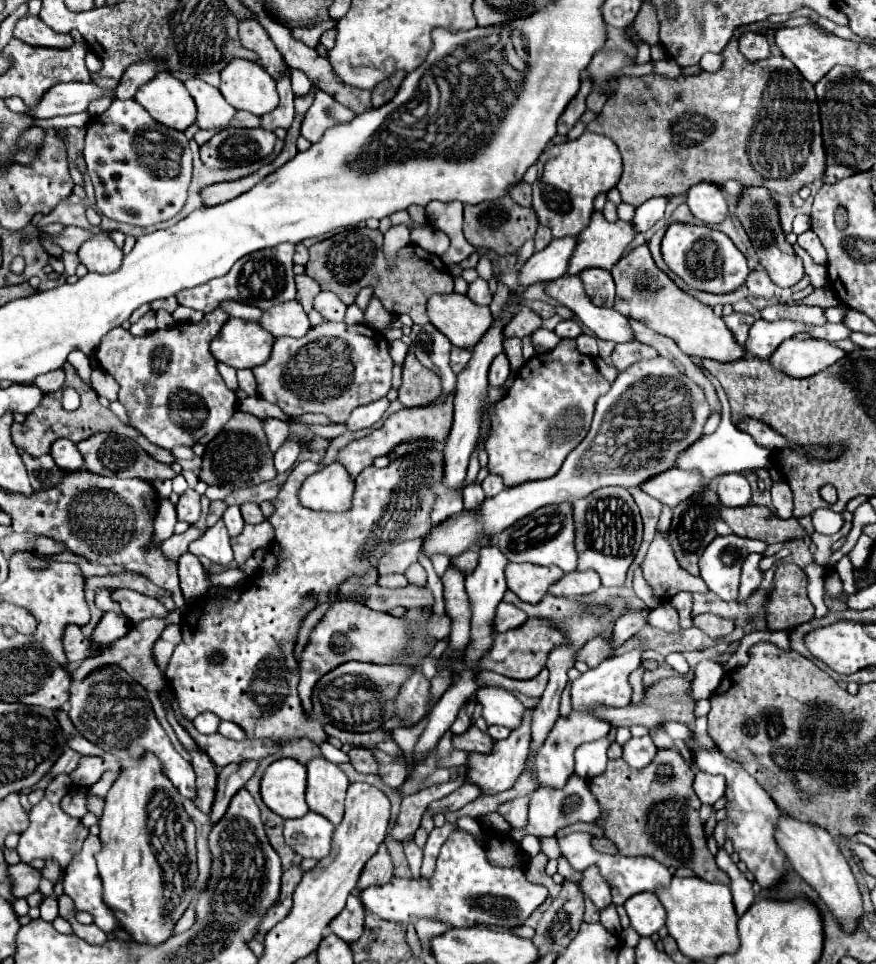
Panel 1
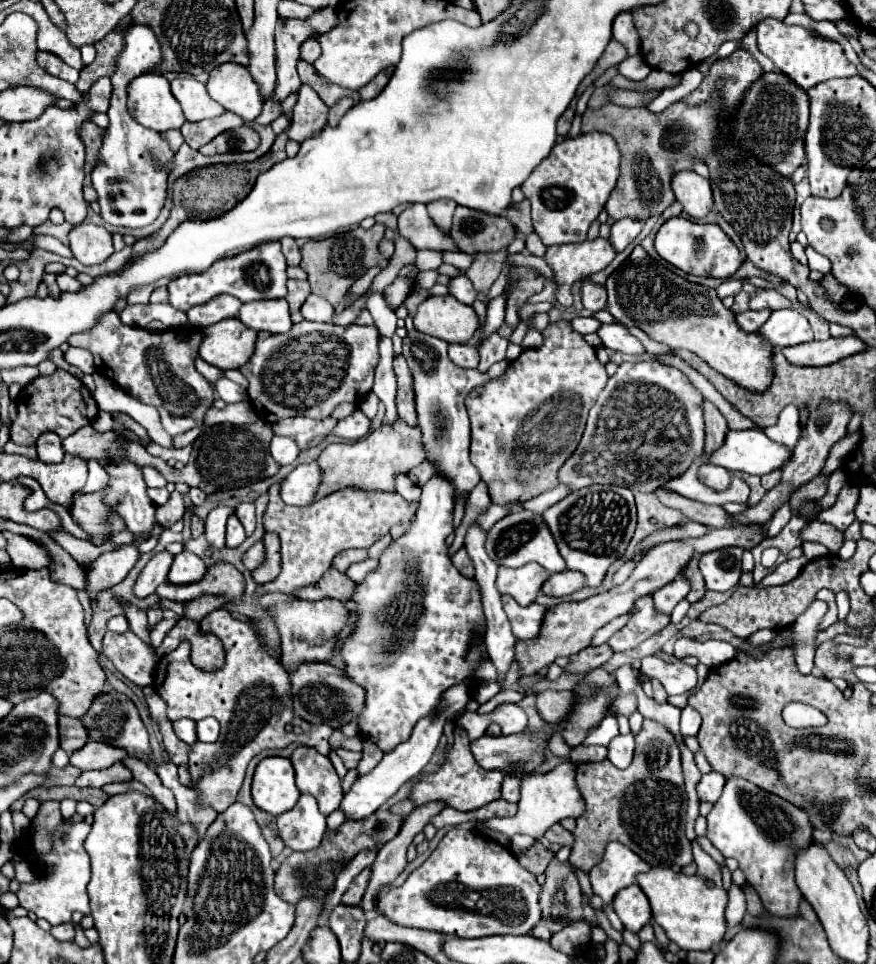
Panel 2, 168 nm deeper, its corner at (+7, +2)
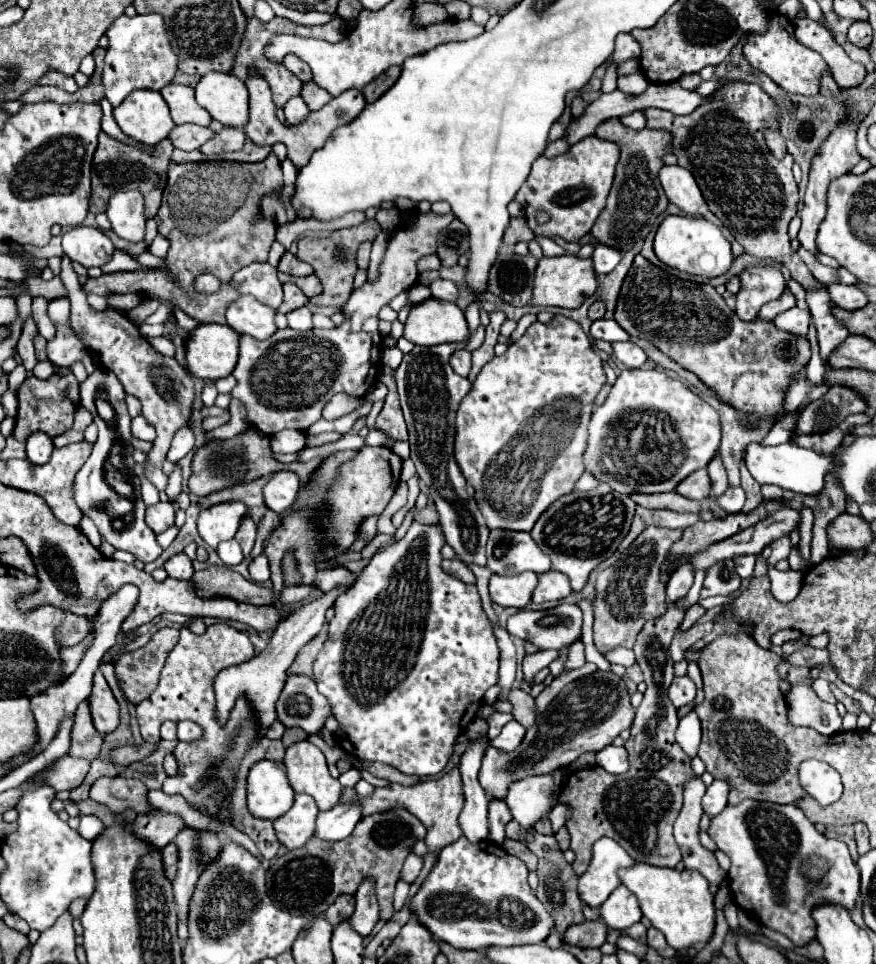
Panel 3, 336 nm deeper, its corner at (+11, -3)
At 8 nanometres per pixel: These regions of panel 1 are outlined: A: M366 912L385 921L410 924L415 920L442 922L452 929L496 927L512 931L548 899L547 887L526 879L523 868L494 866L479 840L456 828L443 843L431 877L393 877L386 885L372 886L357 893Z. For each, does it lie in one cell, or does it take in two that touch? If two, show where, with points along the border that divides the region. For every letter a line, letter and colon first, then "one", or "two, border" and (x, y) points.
A: one

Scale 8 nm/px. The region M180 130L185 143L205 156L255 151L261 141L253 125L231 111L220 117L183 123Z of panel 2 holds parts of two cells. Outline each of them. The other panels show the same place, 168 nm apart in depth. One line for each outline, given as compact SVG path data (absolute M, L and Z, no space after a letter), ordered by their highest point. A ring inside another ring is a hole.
M225 111L225 114L220 117L203 119L203 121L199 122L183 123L180 130L183 138L185 138L185 143L191 149L198 150L220 133L238 129L243 125L246 125L243 118L240 118L236 113L231 113L231 111Z
M246 124L238 129L224 131L209 143L199 148L201 155L222 155L223 153L251 152L260 145L259 132L255 131L253 125Z

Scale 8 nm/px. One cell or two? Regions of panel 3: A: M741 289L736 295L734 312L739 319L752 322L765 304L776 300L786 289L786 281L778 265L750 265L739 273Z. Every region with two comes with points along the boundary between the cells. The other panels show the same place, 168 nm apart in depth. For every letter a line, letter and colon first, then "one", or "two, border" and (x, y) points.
A: one

